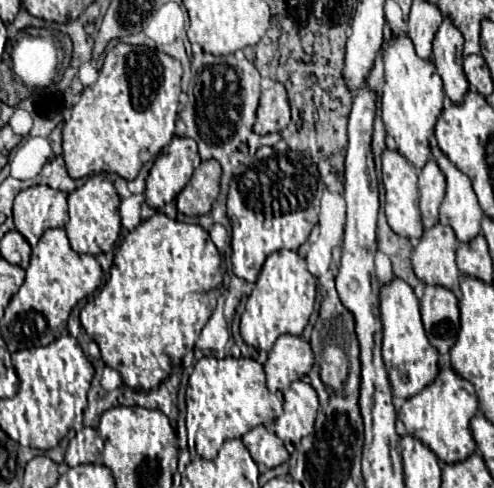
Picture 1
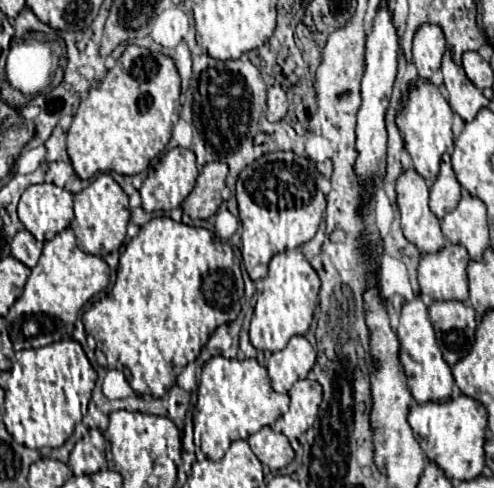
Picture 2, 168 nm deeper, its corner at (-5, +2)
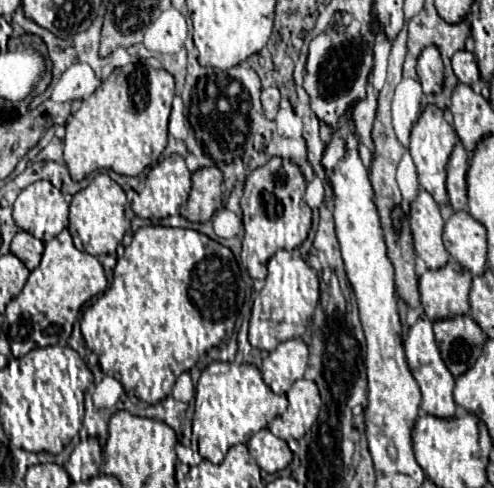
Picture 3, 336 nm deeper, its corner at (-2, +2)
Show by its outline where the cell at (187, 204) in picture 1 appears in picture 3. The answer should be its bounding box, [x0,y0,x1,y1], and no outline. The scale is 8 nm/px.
[183,166,223,222]

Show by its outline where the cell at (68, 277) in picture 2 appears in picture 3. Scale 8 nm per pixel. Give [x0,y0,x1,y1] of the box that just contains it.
[5,230,107,358]

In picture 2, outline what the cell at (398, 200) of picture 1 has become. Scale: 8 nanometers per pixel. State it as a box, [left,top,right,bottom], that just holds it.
[396,170,444,252]

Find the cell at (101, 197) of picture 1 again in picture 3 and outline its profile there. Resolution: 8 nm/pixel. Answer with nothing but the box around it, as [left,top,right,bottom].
[68,174,129,254]

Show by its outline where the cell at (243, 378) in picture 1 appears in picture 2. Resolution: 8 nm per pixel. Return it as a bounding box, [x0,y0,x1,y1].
[193,356,290,460]

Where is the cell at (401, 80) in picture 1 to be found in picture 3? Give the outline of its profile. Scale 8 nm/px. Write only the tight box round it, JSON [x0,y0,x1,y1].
[409,106,457,206]

